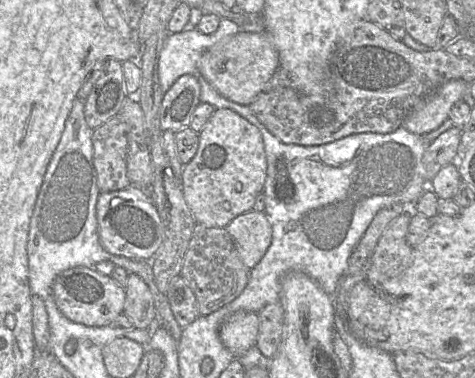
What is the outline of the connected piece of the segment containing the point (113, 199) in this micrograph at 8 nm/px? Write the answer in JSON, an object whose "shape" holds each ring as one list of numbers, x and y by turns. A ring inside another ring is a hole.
{"shape":[[134,187,101,193,96,206,98,233,102,247,112,255,150,261,163,241,163,223,158,209]]}

